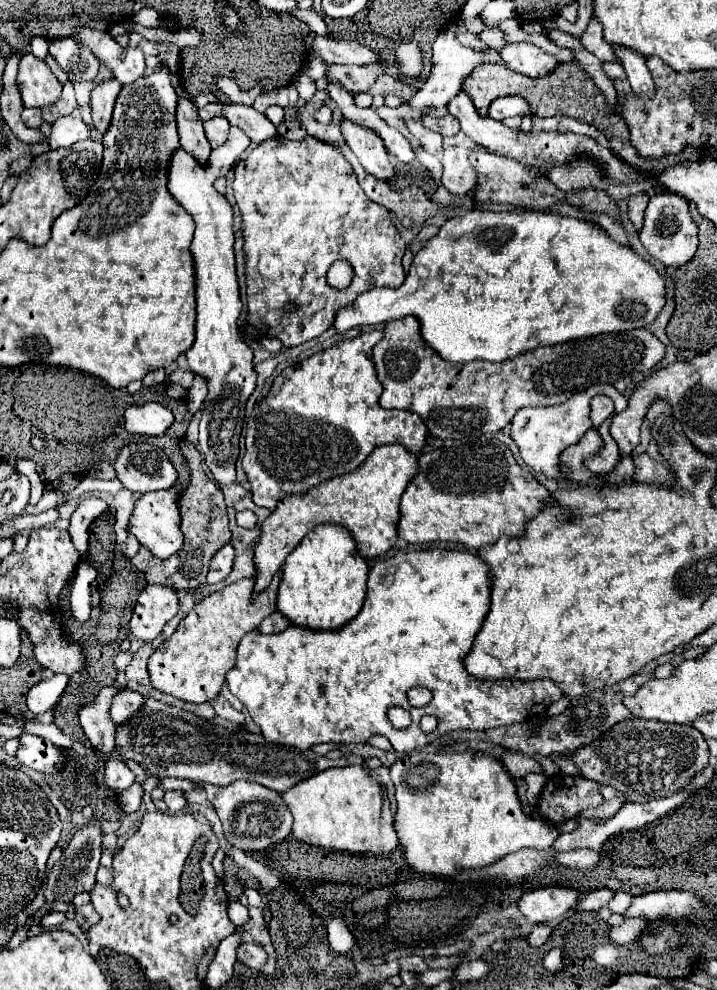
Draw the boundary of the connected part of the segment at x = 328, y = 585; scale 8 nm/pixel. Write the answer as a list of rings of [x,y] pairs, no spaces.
[[[318,524],[308,536],[304,536],[304,540],[294,548],[294,552],[288,556],[288,560],[282,566],[282,582],[280,582],[280,588],[278,588],[278,612],[282,612],[296,626],[318,628],[318,630],[334,630],[334,628],[340,628],[340,626],[348,624],[360,612],[360,608],[364,604],[364,598],[366,598],[366,582],[368,582],[368,564],[360,556],[360,552],[356,552],[356,540],[352,540],[352,536],[348,536],[348,528],[340,528],[338,524]]]

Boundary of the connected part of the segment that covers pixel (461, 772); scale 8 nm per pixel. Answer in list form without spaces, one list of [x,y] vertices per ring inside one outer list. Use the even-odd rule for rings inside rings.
[[[412,752],[412,754],[404,754],[402,758],[398,758],[392,766],[390,766],[390,778],[394,782],[396,788],[396,802],[398,802],[398,810],[394,814],[394,830],[398,834],[400,846],[404,850],[406,856],[406,864],[410,866],[412,872],[418,874],[430,874],[430,876],[456,876],[456,872],[462,872],[466,868],[486,868],[488,864],[494,864],[496,860],[500,860],[502,856],[516,852],[520,848],[532,848],[532,850],[548,850],[552,846],[552,842],[556,840],[556,836],[560,834],[558,828],[548,826],[542,820],[534,820],[534,818],[526,818],[520,810],[520,800],[518,800],[518,792],[516,792],[516,784],[508,778],[508,774],[504,772],[504,766],[488,756],[488,754],[474,754],[474,752],[464,752],[464,754],[428,754],[428,752]]]

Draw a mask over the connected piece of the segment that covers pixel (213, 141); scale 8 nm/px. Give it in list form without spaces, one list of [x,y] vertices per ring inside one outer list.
[[[216,116],[216,118],[210,118],[210,120],[204,122],[204,130],[206,130],[206,136],[208,136],[210,146],[212,148],[218,148],[228,138],[230,122],[224,116]]]

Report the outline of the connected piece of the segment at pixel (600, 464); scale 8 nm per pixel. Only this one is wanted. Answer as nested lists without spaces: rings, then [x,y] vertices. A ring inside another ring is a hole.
[[[606,418],[606,420],[602,422],[602,426],[598,428],[600,434],[602,434],[602,438],[604,438],[604,448],[602,448],[602,452],[596,454],[596,456],[592,456],[592,458],[588,458],[588,460],[584,460],[584,466],[586,466],[590,472],[606,474],[606,472],[612,472],[612,470],[616,468],[616,464],[618,464],[618,456],[620,456],[618,452],[620,452],[620,448],[618,448],[616,440],[614,440],[614,438],[610,436],[610,432],[608,432],[610,424],[612,424],[612,418]]]

